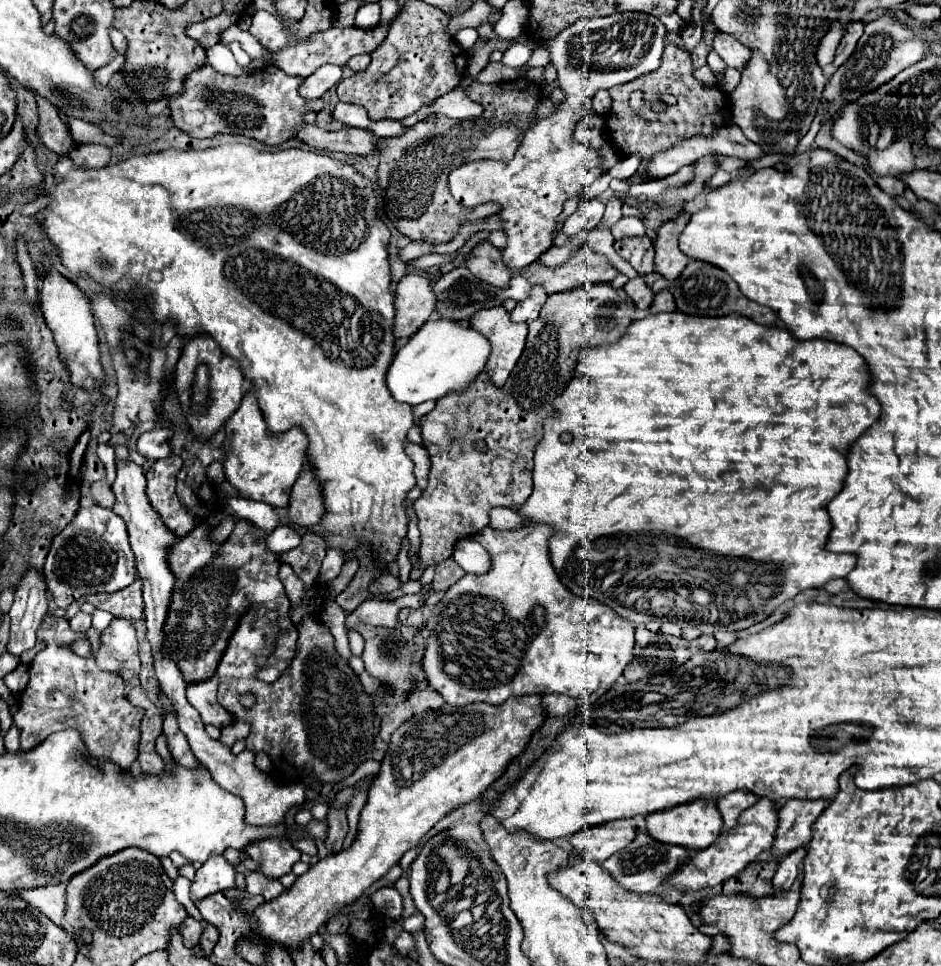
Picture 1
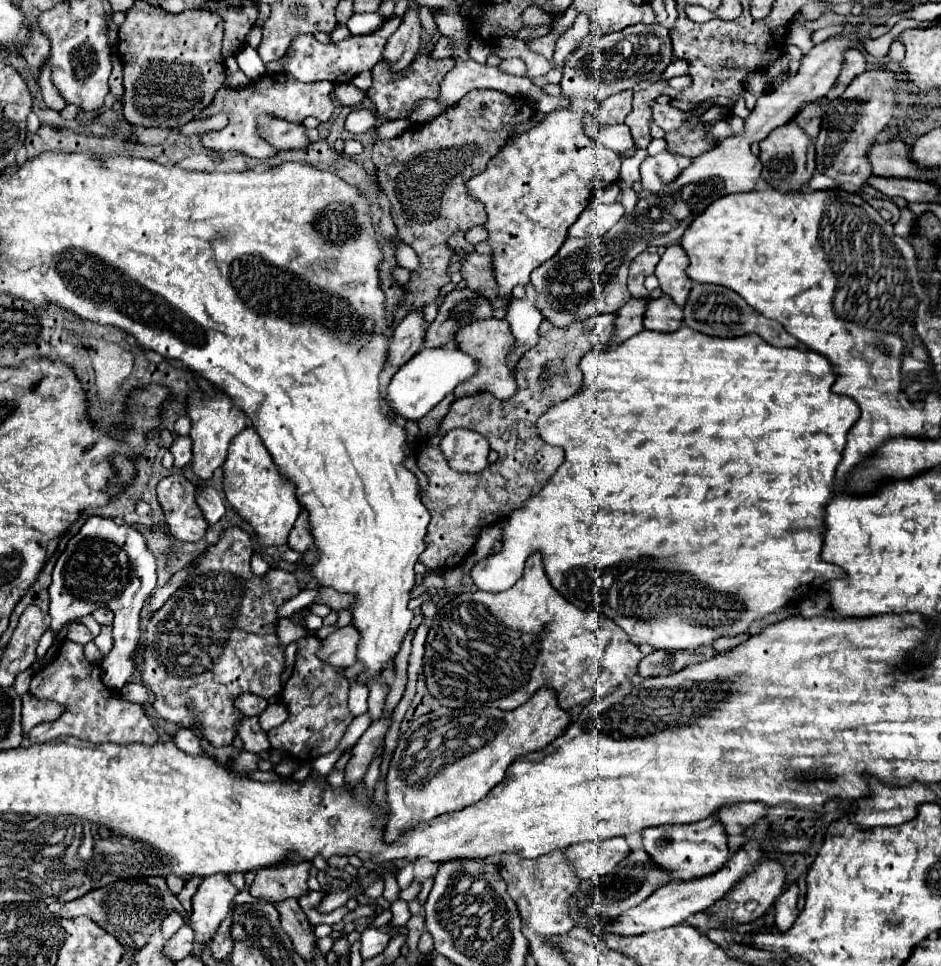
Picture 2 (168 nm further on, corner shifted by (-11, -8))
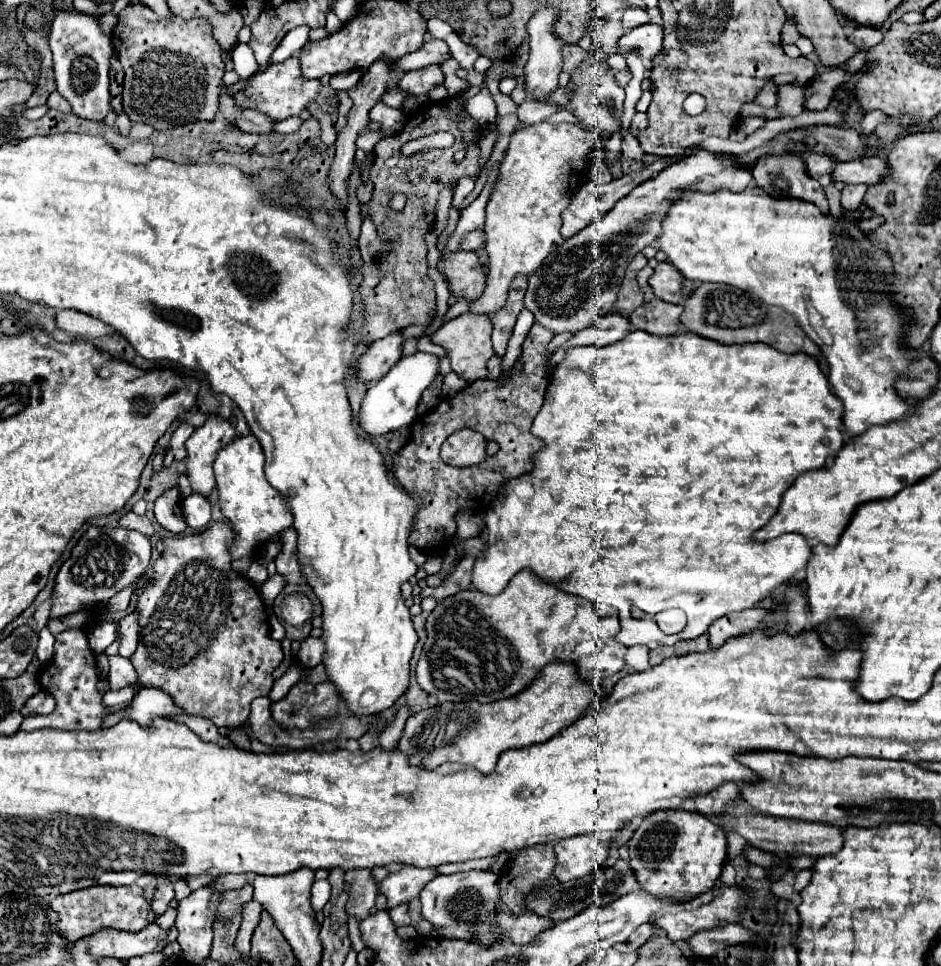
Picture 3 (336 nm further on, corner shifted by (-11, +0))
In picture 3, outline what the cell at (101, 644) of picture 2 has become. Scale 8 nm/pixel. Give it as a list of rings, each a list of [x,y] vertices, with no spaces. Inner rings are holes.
[[[108,655],[108,661],[110,661],[108,683],[112,689],[122,689],[136,683],[136,671],[128,659],[120,655]]]

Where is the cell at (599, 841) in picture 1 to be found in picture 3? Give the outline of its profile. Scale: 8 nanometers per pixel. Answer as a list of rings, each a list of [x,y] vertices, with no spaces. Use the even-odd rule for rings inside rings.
[[[594,835],[568,837],[554,843],[556,869],[554,875],[560,881],[570,881],[592,873],[610,855],[612,841],[600,841]]]

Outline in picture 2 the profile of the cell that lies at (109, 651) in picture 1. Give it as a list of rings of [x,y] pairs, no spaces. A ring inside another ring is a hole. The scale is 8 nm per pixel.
[[[90,517],[82,529],[68,541],[64,553],[58,557],[54,573],[52,573],[52,585],[50,585],[50,631],[54,633],[54,643],[62,631],[62,627],[74,619],[80,619],[84,615],[90,615],[98,607],[106,607],[114,611],[114,647],[110,655],[102,661],[102,681],[108,689],[120,691],[126,681],[130,679],[134,671],[134,651],[140,647],[140,609],[144,607],[150,593],[156,589],[156,559],[150,553],[144,537],[140,531],[136,531],[130,525],[116,525],[112,519],[102,517]]]

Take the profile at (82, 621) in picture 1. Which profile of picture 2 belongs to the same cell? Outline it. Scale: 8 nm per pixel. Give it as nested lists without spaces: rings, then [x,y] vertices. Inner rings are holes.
[[[72,623],[72,625],[68,625],[66,637],[68,637],[70,641],[74,641],[74,643],[80,643],[80,645],[86,645],[86,643],[92,641],[92,635],[90,635],[88,627],[82,625],[82,623]]]

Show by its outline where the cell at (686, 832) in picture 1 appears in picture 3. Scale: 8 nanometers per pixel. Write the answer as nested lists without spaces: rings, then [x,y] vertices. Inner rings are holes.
[[[666,809],[666,811],[650,813],[642,819],[640,827],[634,831],[630,839],[630,865],[636,871],[640,887],[652,895],[662,895],[672,899],[694,899],[716,885],[724,861],[726,861],[724,829],[696,811]]]

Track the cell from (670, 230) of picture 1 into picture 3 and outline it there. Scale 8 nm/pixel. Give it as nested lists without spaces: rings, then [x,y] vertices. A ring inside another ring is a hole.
[[[670,261],[658,263],[658,267],[654,269],[654,275],[648,279],[648,283],[654,289],[654,295],[658,299],[668,301],[668,303],[682,303],[684,277],[682,277],[682,273],[678,273],[674,269],[674,265],[670,265]]]

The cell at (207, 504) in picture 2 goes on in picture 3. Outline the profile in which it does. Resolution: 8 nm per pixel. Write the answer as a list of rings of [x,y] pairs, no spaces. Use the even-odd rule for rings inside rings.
[[[192,493],[184,499],[182,511],[184,511],[184,519],[186,519],[188,527],[192,527],[192,529],[206,527],[212,517],[212,507],[210,507],[208,499],[198,493]]]

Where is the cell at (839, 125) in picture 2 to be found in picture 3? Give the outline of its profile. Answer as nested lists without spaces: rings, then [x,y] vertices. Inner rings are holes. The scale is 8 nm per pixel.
[[[810,151],[810,155],[806,155],[804,161],[806,161],[808,173],[810,173],[814,179],[818,179],[822,187],[830,185],[830,181],[832,181],[832,179],[830,179],[830,169],[838,163],[838,159],[834,159],[834,157],[828,155],[828,153]]]

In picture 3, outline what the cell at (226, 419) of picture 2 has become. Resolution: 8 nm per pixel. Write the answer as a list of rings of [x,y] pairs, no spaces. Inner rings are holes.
[[[208,415],[204,425],[198,427],[186,441],[186,473],[190,477],[192,489],[202,495],[210,495],[214,487],[214,459],[218,449],[236,437],[236,429],[230,417]]]

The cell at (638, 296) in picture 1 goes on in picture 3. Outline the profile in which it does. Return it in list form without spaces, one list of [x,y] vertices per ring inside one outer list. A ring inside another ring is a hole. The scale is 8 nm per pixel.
[[[608,313],[606,317],[600,317],[594,325],[578,331],[570,341],[564,345],[580,347],[580,345],[610,345],[620,339],[624,339],[630,333],[630,321],[622,313]]]

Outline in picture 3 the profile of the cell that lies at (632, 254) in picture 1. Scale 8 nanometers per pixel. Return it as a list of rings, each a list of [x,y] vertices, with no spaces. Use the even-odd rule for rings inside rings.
[[[636,253],[634,259],[630,261],[628,269],[626,269],[626,275],[624,275],[624,281],[622,281],[622,289],[618,293],[618,301],[614,305],[614,311],[622,313],[622,315],[630,315],[636,307],[642,305],[644,301],[644,295],[642,295],[642,289],[636,281],[636,275],[638,271],[648,263],[648,259],[642,255],[642,253]]]

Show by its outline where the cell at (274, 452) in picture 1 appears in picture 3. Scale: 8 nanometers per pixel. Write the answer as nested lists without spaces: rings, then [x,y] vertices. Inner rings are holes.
[[[252,433],[230,441],[230,445],[218,451],[218,457],[214,461],[214,475],[220,497],[218,503],[238,535],[230,549],[234,559],[254,553],[260,543],[270,541],[272,535],[292,525],[292,513],[286,505],[286,499],[280,493],[276,493],[276,489],[264,477],[264,463],[266,457],[262,453],[262,447],[258,445],[258,439]]]

